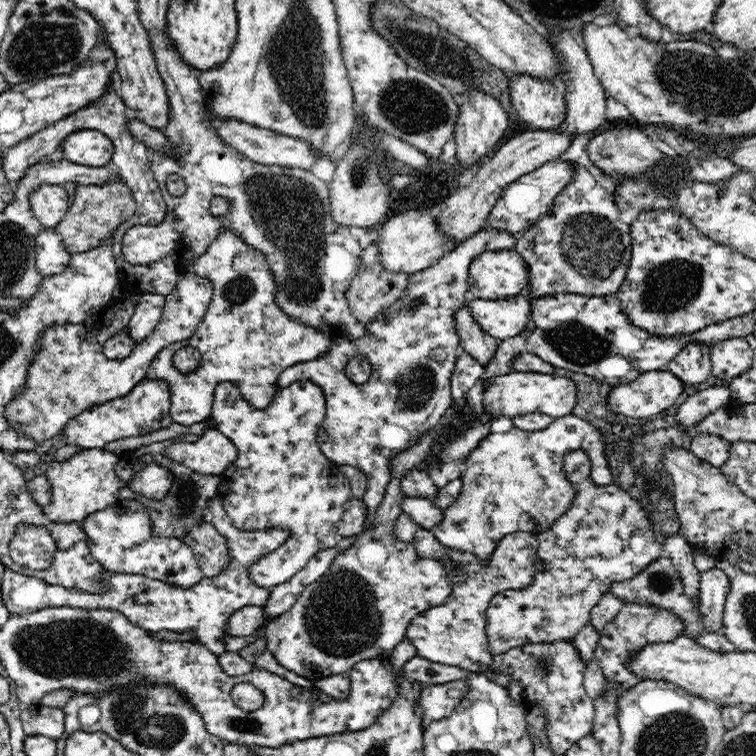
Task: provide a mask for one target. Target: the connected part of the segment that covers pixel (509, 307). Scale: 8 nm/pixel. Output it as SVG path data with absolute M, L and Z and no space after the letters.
M521 294L502 300L469 299L467 304L474 320L499 341L518 336L531 313L529 299Z

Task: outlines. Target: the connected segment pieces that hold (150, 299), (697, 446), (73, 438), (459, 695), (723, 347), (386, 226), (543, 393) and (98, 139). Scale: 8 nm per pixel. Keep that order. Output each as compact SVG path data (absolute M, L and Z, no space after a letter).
M146 293L139 296L139 302L134 306L132 318L126 326L127 333L136 344L154 332L164 305L165 297L162 295Z
M703 433L691 439L689 451L700 460L720 468L728 460L730 445L730 442L717 433Z
M143 378L126 396L102 404L98 403L96 407L90 407L72 420L68 420L61 431L62 438L84 449L103 448L108 442L114 442L120 438L140 436L166 428L173 421L170 409L170 383L164 379Z
M466 679L424 686L417 700L418 711L423 718L442 720L454 712L459 700L466 696L467 689Z
M730 337L711 346L711 376L725 383L740 376L753 362L753 350L745 337Z
M408 210L398 216L393 214L382 223L374 242L378 243L378 258L384 269L409 275L436 264L452 250L451 244L446 242L446 235L438 230L435 210Z
M516 372L494 377L484 383L484 398L482 408L484 412L489 412L490 416L508 416L516 418L522 414L532 414L539 412L552 416L554 419L572 414L572 409L576 405L576 383L572 379L562 378L562 376L550 376L546 372Z
M81 130L69 134L62 145L63 158L76 164L111 166L114 144L100 131Z

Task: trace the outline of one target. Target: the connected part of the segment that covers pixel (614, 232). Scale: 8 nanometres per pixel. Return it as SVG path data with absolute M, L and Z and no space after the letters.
M574 163L574 176L565 189L554 199L549 210L523 232L513 250L520 252L529 265L529 296L572 293L584 296L616 294L626 282L631 259L630 225L620 221L620 212L608 192L594 179L582 164Z

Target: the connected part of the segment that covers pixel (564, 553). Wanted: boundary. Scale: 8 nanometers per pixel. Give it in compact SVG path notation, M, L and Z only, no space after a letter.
M572 450L572 452L568 452L564 458L563 469L567 480L575 487L575 500L571 502L571 508L568 509L562 517L554 521L554 524L551 524L546 532L539 532L537 535L539 548L538 554L536 554L535 577L533 583L520 591L509 590L499 592L497 595L494 595L489 602L489 608L487 609L487 624L485 627L488 637L488 649L490 649L493 655L506 654L507 650L523 647L526 646L526 644L558 642L558 640L573 641L580 628L589 624L592 610L597 606L598 600L600 600L604 594L610 592L610 586L614 585L615 582L624 582L624 580L634 578L634 576L640 574L648 564L663 556L663 544L655 538L654 529L650 528L650 523L648 523L646 519L646 512L643 511L641 505L635 502L632 496L628 496L626 492L622 492L619 486L614 486L614 484L596 485L596 483L592 481L593 470L591 468L591 460L583 450Z

